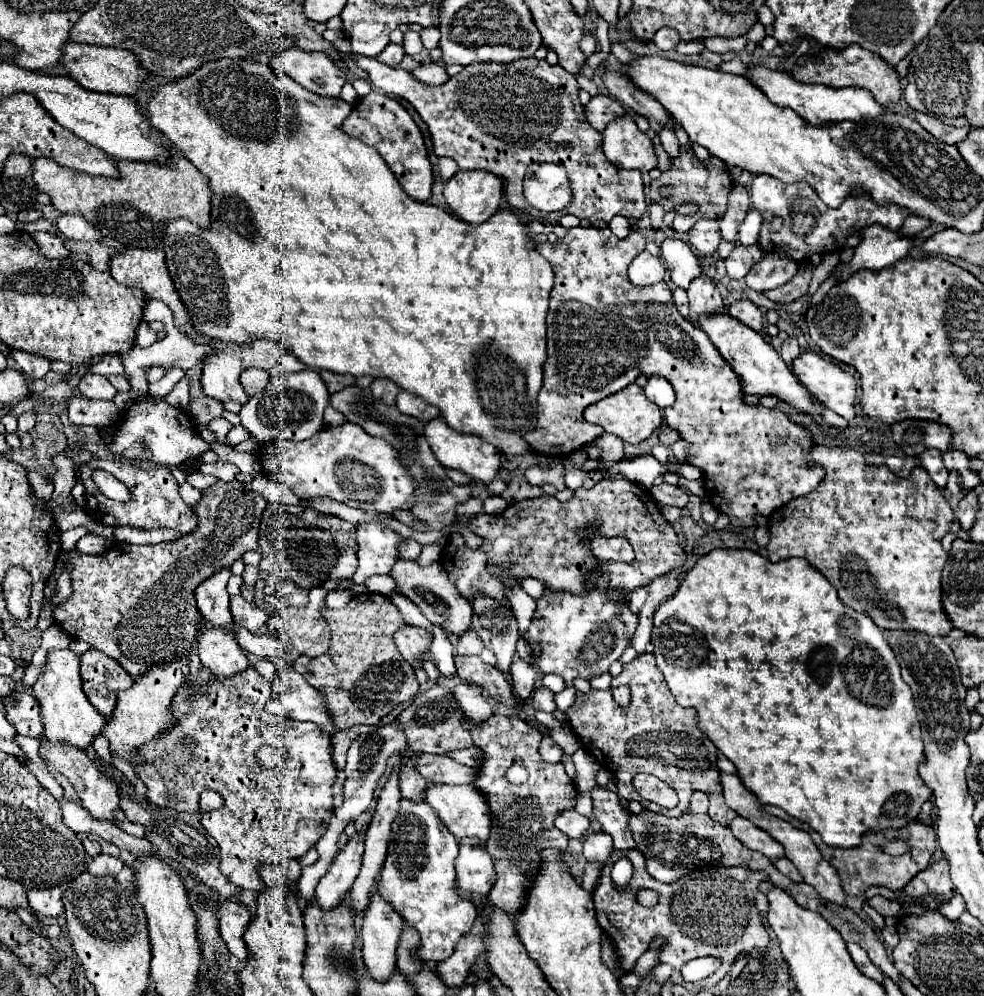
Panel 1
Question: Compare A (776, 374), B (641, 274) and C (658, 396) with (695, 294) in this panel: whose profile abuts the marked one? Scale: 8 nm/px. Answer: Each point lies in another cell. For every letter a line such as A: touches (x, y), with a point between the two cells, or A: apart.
A: touches (716, 313)
B: apart
C: apart

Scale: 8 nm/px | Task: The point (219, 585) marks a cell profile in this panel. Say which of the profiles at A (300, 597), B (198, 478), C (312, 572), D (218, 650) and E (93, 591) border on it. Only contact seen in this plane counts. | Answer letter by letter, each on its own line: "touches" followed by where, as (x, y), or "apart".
A: apart
B: apart
C: apart
D: touches (216, 627)
E: touches (200, 583)

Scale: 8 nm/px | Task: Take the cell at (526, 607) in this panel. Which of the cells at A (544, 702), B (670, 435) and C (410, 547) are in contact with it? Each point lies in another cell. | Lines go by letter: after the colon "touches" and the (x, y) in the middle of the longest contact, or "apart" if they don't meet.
A: apart
B: apart
C: apart

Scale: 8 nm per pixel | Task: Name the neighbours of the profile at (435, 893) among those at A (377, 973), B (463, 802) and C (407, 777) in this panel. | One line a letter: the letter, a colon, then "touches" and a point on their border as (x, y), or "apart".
A: touches (390, 905)
B: touches (441, 820)
C: touches (411, 800)

